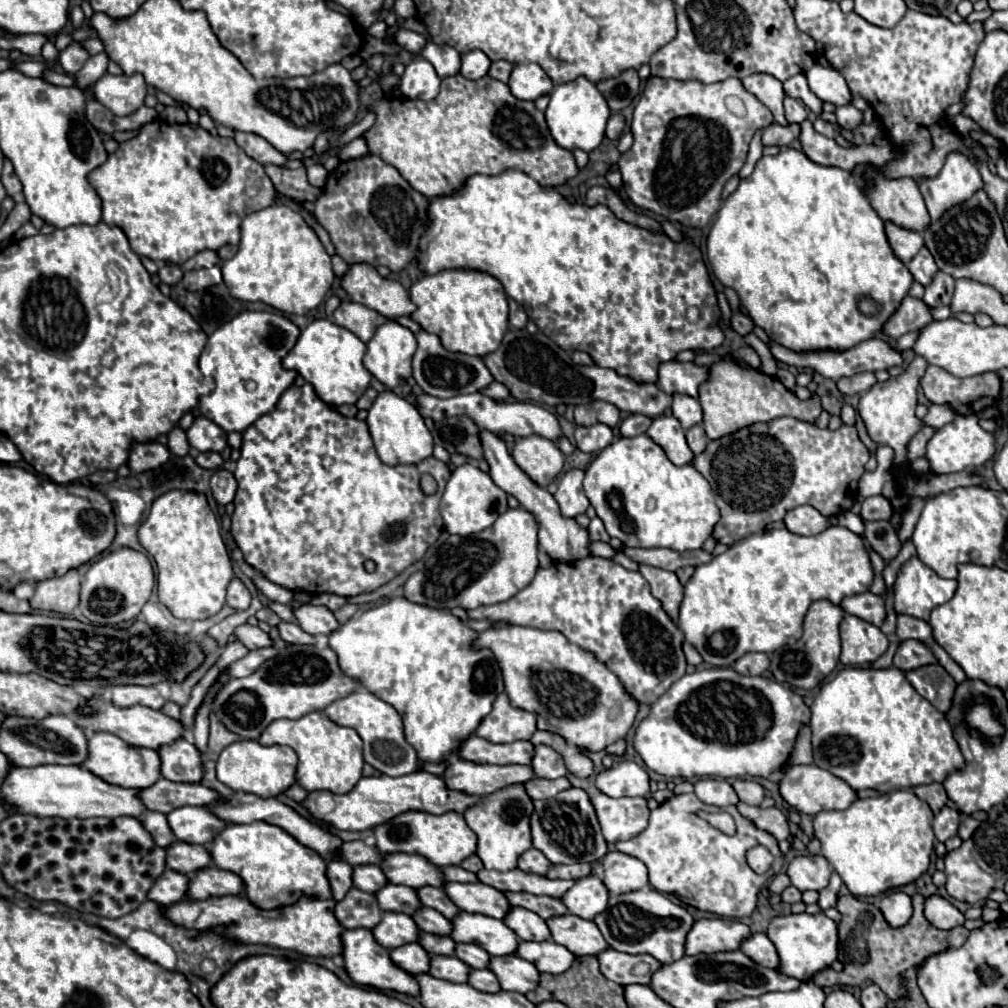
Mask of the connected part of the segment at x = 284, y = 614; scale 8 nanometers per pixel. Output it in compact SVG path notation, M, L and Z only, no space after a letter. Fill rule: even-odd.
M269 601L269 605L267 605L271 611L275 611L277 615L279 615L279 619L281 621L287 621L287 623L295 623L297 619L295 619L295 613L291 611L291 607L289 605L281 605L281 603L275 603L275 601Z

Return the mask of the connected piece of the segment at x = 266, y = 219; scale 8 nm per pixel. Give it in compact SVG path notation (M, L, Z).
M267 207L241 223L241 243L235 257L221 263L229 293L241 301L263 301L291 315L307 315L331 289L335 273L331 257L315 231L291 207Z

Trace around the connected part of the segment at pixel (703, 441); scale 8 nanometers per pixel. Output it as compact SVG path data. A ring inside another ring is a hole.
M695 425L695 427L691 427L687 431L687 443L689 443L689 447L691 447L691 451L695 455L701 455L705 451L709 439L707 439L707 435L705 435L705 431L703 431L701 425Z

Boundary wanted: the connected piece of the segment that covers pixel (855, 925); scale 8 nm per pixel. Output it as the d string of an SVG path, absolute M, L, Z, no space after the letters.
M915 893L911 897L913 901L913 915L909 923L903 927L889 927L879 907L873 903L859 901L853 895L839 897L837 899L837 911L841 913L839 923L839 961L843 963L843 969L837 973L833 969L825 969L813 975L813 983L819 987L835 987L835 985L863 985L865 981L873 981L879 985L889 999L897 1001L907 997L907 989L903 985L903 973L913 967L921 965L927 957L963 947L963 943L969 937L969 931L965 927L955 927L951 931L935 931L933 927L927 927L923 923L923 895Z

